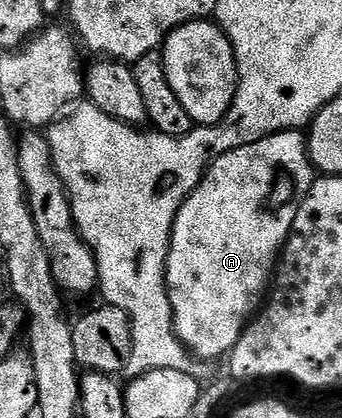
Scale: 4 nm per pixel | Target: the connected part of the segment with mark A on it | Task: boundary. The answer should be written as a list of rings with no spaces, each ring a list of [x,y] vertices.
[[[282,130],[276,134],[265,136],[253,144],[233,148],[233,152],[225,152],[220,158],[214,159],[211,165],[207,167],[207,172],[197,184],[195,191],[183,201],[183,206],[175,217],[173,232],[171,233],[171,247],[167,253],[167,292],[171,305],[171,315],[175,321],[175,335],[196,358],[214,360],[213,358],[219,358],[222,354],[223,357],[230,355],[232,348],[237,344],[237,340],[247,329],[249,319],[264,305],[265,295],[272,285],[273,275],[281,258],[281,251],[287,245],[287,237],[291,235],[293,220],[297,216],[297,208],[303,202],[303,197],[309,192],[309,188],[314,184],[316,177],[317,171],[311,165],[306,137],[297,130]]]

